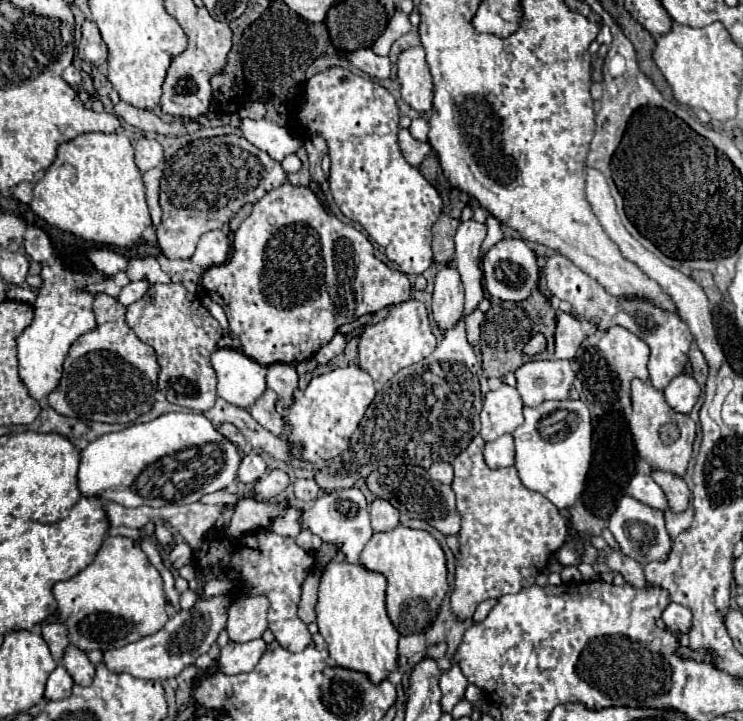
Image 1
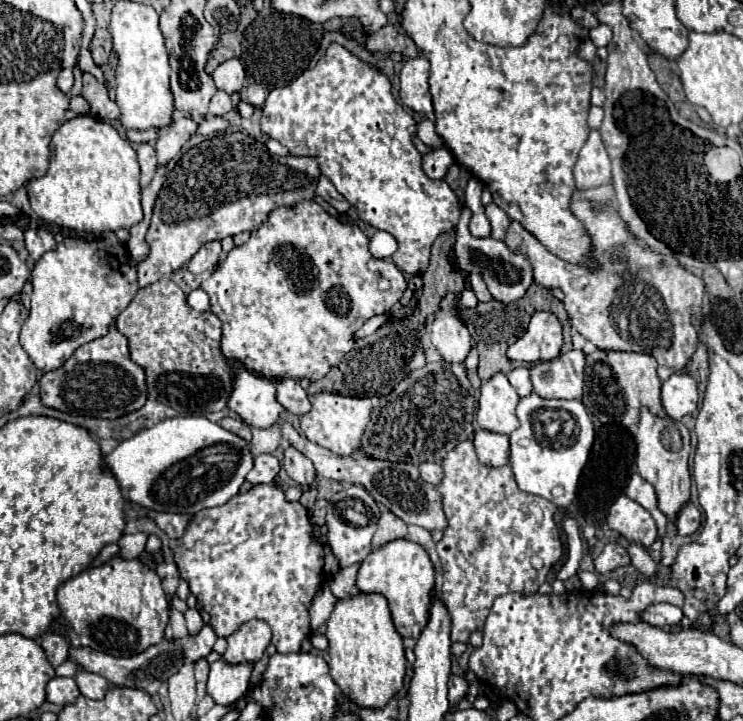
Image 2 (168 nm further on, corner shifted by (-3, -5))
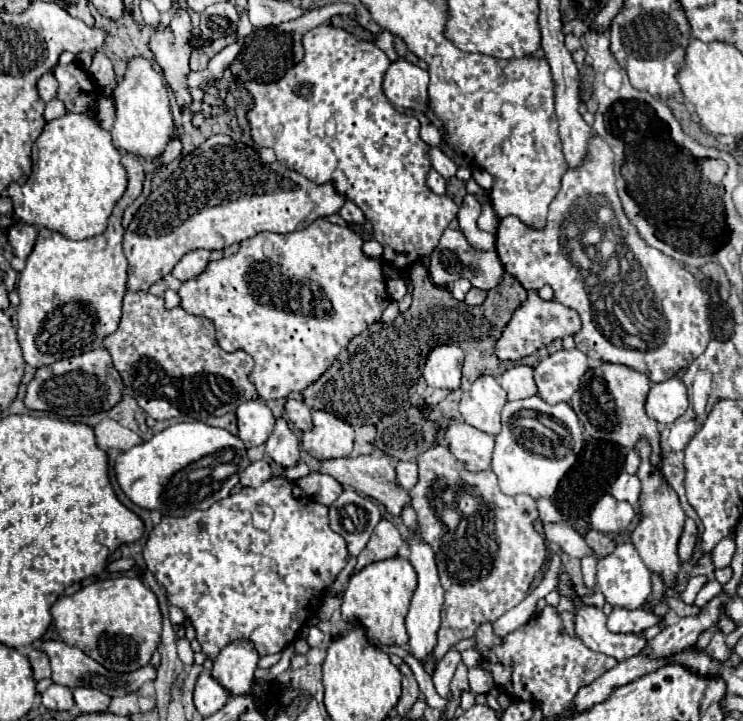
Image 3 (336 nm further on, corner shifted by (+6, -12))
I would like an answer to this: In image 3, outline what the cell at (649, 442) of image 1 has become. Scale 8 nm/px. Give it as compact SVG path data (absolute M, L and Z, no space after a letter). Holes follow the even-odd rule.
M640 438L636 442L634 448L640 456L640 466L636 476L642 482L642 494L640 494L640 502L638 502L638 524L636 528L630 532L630 542L636 546L636 550L640 552L640 558L644 560L644 564L648 566L650 572L656 572L662 576L662 580L666 582L666 586L674 586L676 580L676 572L680 568L680 558L676 552L676 544L680 538L680 532L684 528L684 510L680 506L680 500L676 496L676 492L672 490L672 486L666 482L660 466L654 466L650 462L650 454L652 454L652 446L648 444L646 438Z

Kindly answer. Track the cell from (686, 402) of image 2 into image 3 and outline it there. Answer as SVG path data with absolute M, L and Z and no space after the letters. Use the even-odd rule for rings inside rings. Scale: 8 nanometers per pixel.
M670 378L660 384L652 384L646 398L646 414L660 424L672 424L688 408L686 386L678 378Z

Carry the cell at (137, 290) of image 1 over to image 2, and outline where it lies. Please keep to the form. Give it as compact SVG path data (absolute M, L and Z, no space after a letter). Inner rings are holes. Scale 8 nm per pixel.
M225 133L203 141L167 173L145 235L149 255L139 263L139 287L147 287L183 267L201 245L259 229L269 213L315 199L319 165L313 157L273 157L247 133Z

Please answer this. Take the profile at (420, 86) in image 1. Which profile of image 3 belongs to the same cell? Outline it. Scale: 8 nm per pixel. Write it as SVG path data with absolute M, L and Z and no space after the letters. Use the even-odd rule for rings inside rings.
M400 58L384 76L384 94L394 106L428 114L428 72Z

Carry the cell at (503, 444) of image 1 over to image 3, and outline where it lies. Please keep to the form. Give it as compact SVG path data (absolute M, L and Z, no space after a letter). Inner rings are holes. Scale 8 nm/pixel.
M452 420L446 428L444 440L452 450L452 454L470 472L482 472L490 468L492 448L494 448L494 438L490 434L484 434L464 422Z

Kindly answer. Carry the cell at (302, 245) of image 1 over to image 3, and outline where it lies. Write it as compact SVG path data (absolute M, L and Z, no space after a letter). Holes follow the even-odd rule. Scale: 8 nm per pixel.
M318 218L314 220L310 226L302 228L302 230L296 230L296 232L288 232L288 234L272 234L272 232L258 232L254 238L248 238L244 242L240 242L240 250L234 254L234 256L228 256L228 258L222 258L218 262L210 262L206 266L206 270L192 278L192 280L186 280L182 284L182 288L178 290L180 298L182 298L182 308L188 312L188 314L194 314L194 316L204 316L208 318L214 326L216 326L216 340L218 340L218 346L224 350L224 352L236 352L236 350L244 350L246 354L250 354L254 358L254 370L248 374L248 380L256 386L258 390L258 398L268 402L268 400L278 400L278 398L286 398L290 392L302 392L306 390L314 380L320 378L320 374L330 368L336 360L336 356L346 348L346 344L358 336L360 332L364 332L370 324L374 324L382 312L386 310L388 306L388 294L386 294L386 280L384 280L384 274L382 274L382 266L378 260L370 260L362 254L362 238L352 232L350 228L346 226L338 226L338 224L330 224L328 220L324 218Z

